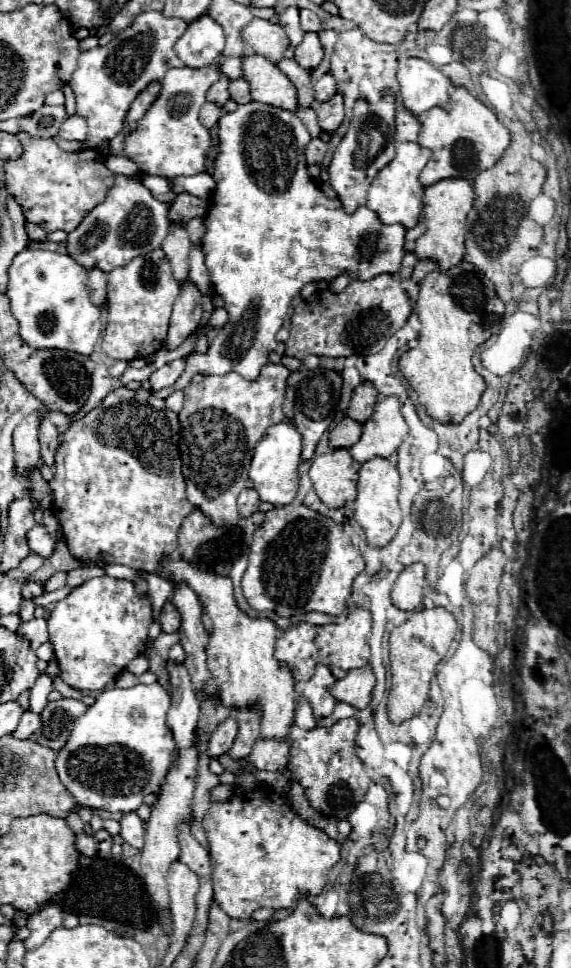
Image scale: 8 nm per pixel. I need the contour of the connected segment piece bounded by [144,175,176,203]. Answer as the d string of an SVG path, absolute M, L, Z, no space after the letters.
M146 175L146 177L144 177L144 185L146 185L160 201L170 203L170 201L174 201L174 197L176 197L176 195L170 191L168 181L166 181L164 177L152 177L152 175Z

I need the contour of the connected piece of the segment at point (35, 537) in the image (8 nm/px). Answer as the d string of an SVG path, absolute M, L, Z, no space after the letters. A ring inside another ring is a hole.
M36 525L34 529L30 529L30 533L26 535L26 539L28 539L28 545L30 545L32 553L36 553L36 555L40 555L44 559L48 559L54 553L56 541L48 535L48 531L46 531L44 525Z

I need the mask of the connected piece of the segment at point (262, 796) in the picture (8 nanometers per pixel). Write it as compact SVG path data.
M256 789L246 795L232 795L228 801L214 801L202 821L210 843L214 899L220 907L236 919L250 919L260 907L290 909L302 895L318 895L330 875L330 869L340 861L340 845L322 829L298 817L286 797Z

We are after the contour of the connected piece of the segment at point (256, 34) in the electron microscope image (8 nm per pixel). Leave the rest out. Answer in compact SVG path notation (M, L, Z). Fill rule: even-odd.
M252 19L242 29L242 39L262 57L278 63L284 57L284 49L290 45L284 29L264 19Z

